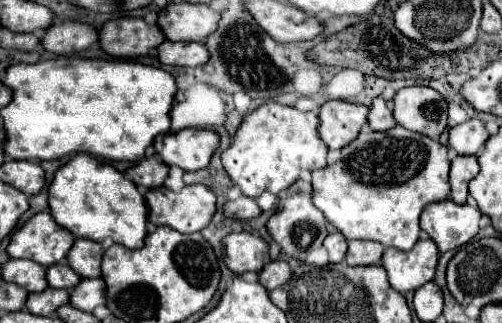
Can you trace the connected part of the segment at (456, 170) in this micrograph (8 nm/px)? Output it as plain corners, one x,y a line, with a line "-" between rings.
455,157
451,161
451,175
449,175
449,183
451,183
451,199
457,203
465,203
467,201
467,185
469,181
479,173
479,163
477,157

